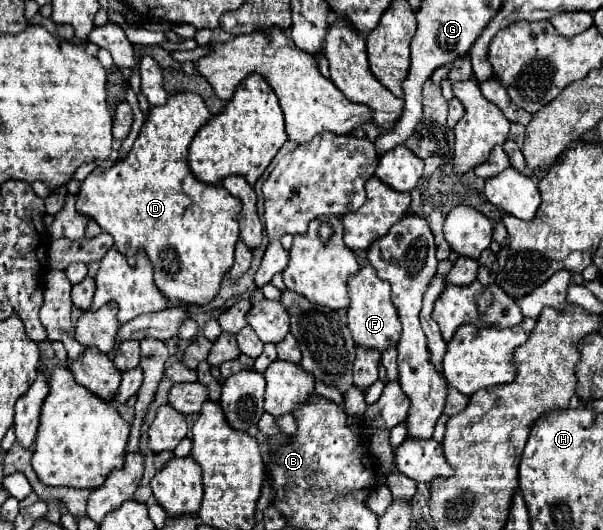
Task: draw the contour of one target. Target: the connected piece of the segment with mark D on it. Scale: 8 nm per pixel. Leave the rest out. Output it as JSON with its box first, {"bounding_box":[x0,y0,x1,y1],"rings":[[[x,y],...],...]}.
{"bounding_box":[77,91,243,305],"rings":[[[189,91],[169,95],[165,105],[149,109],[129,155],[109,169],[91,171],[77,193],[79,211],[95,219],[103,231],[113,235],[117,251],[121,251],[129,259],[135,257],[135,251],[139,247],[147,251],[155,269],[155,283],[173,305],[177,305],[179,301],[189,305],[209,303],[217,295],[225,271],[229,271],[233,265],[233,249],[239,239],[237,217],[243,203],[231,197],[229,191],[221,185],[217,187],[197,181],[187,163],[187,145],[209,117],[211,113],[207,111],[207,105],[203,103],[203,99],[199,99],[199,95]]]}

